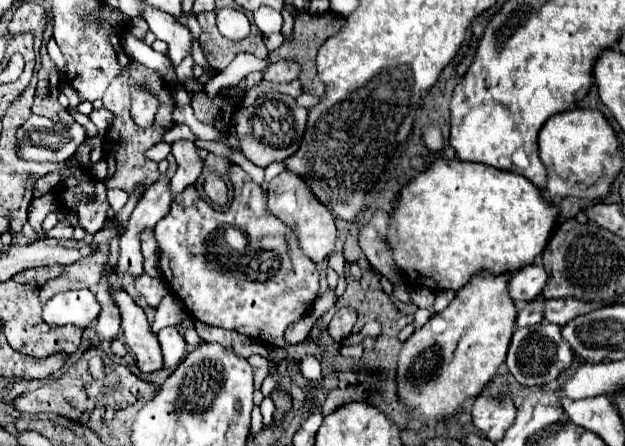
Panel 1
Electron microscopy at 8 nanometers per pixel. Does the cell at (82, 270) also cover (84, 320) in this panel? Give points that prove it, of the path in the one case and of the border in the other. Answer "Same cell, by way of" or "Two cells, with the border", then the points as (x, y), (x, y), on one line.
Two cells, with the border (43, 303), (45, 301), (48, 301), (52, 296), (55, 296), (56, 294), (59, 294), (63, 291), (82, 288), (89, 288), (91, 290), (94, 290)

